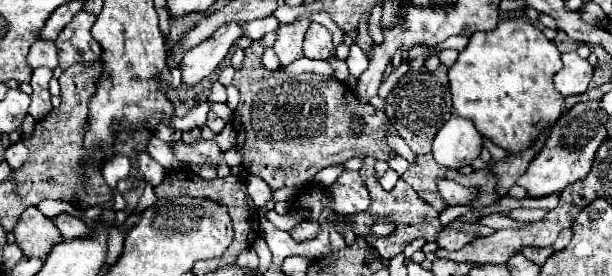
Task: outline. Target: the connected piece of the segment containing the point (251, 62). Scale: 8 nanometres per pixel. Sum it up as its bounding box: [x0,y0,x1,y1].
[233,37,393,191]

